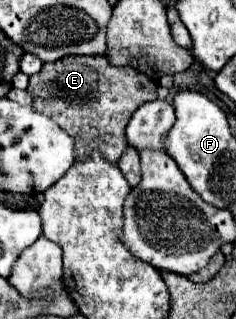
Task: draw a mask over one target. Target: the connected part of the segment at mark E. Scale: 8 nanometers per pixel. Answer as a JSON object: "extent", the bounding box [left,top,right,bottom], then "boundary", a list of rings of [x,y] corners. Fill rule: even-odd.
{"extent":[28,55,156,163],"boundary":[[[72,55],[44,63],[42,71],[30,77],[28,93],[34,97],[36,111],[50,115],[74,137],[78,157],[98,149],[108,161],[116,163],[128,145],[124,129],[142,103],[156,99],[156,83],[132,67],[114,67],[100,55]]]}

